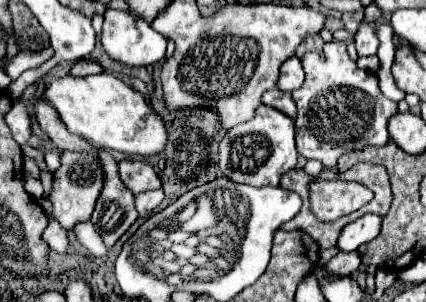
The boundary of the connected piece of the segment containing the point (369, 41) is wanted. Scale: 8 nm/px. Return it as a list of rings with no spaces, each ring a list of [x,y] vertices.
[[[362,21],[358,31],[356,31],[354,43],[356,43],[358,55],[374,55],[378,51],[378,45],[380,45],[380,41],[376,37],[376,23]]]

